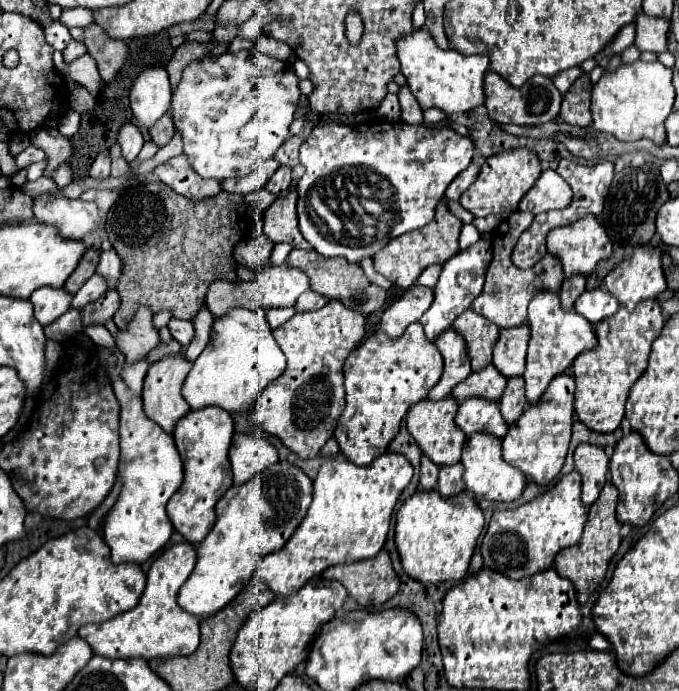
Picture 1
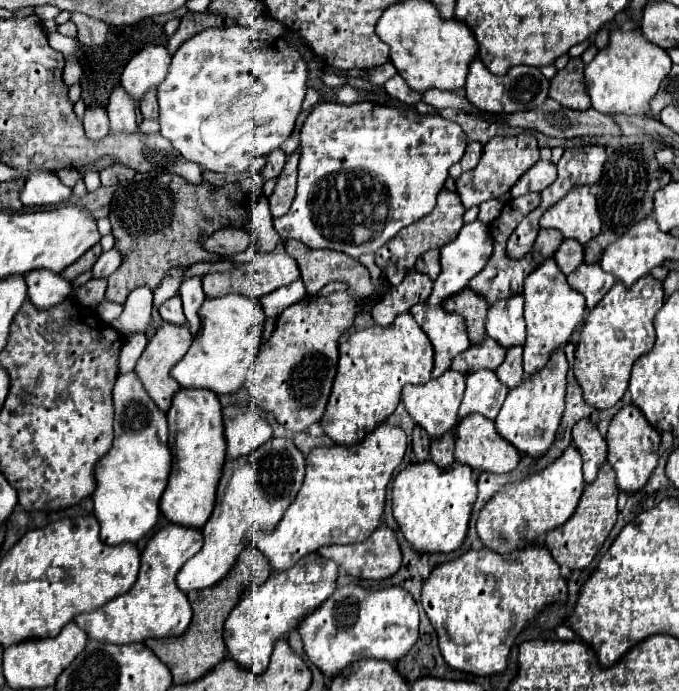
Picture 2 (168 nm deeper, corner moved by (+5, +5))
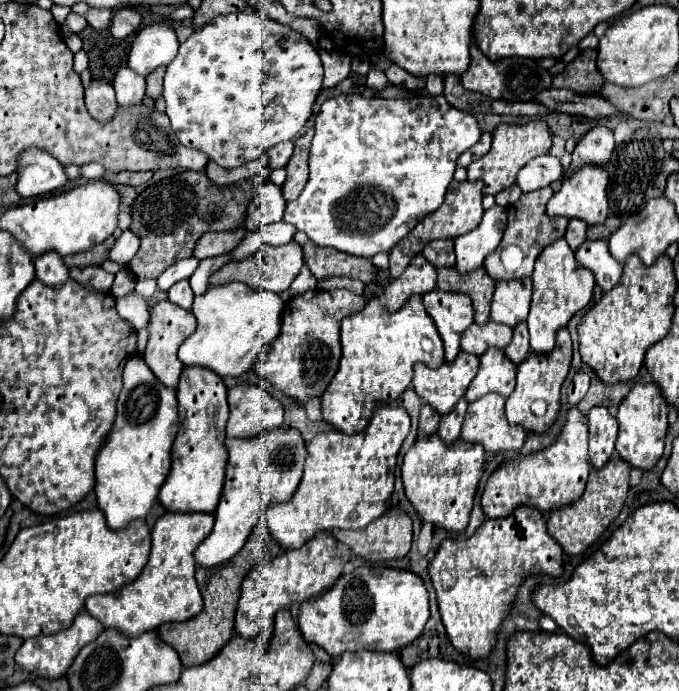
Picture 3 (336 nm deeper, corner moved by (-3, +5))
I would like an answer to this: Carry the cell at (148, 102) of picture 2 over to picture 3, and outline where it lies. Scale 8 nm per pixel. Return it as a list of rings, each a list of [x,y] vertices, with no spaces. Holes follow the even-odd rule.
[[[156,68],[148,78],[146,78],[146,84],[148,84],[148,96],[152,100],[156,100],[158,96],[162,96],[162,78],[164,78],[164,68]]]

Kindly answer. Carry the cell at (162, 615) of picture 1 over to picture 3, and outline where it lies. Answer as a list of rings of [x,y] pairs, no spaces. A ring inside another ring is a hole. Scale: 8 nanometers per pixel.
[[[164,514],[152,530],[152,552],[142,574],[116,594],[86,598],[86,612],[104,628],[114,628],[124,636],[138,636],[164,622],[186,622],[202,612],[202,596],[194,580],[194,550],[210,536],[212,514]]]

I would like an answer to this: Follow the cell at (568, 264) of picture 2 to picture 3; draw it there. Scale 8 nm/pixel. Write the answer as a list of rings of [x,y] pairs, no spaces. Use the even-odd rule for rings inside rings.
[[[570,220],[564,238],[566,238],[566,242],[570,244],[570,248],[572,248],[574,252],[586,242],[586,230],[588,230],[588,226],[582,224],[580,220]]]

